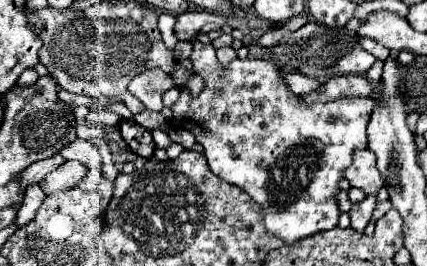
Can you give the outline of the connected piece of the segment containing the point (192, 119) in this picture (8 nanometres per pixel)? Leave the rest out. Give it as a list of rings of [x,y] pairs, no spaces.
[[[193,41],[191,61],[205,87],[197,97],[187,87],[181,89],[179,99],[171,105],[173,127],[181,125],[191,131],[203,147],[211,171],[227,183],[241,187],[263,207],[263,223],[275,237],[295,243],[313,233],[333,229],[339,221],[339,207],[333,195],[339,191],[337,185],[349,167],[353,149],[367,147],[367,125],[379,101],[373,97],[345,97],[331,103],[303,105],[301,97],[285,87],[283,73],[275,61],[235,59],[229,67],[223,67],[215,57],[213,45],[203,45],[201,41]]]

